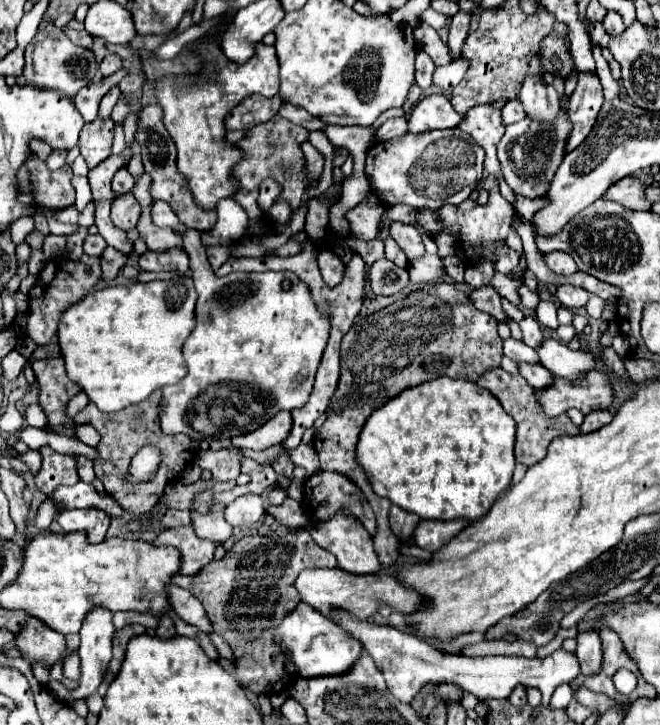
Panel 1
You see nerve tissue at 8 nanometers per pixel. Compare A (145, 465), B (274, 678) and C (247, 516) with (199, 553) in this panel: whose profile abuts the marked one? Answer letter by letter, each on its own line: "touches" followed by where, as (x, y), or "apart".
A: apart
B: touches (203, 566)
C: apart

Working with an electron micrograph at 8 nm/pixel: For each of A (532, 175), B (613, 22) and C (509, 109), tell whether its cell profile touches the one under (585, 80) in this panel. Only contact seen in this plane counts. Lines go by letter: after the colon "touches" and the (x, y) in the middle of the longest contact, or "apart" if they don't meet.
A: touches (565, 113)
B: apart
C: apart

